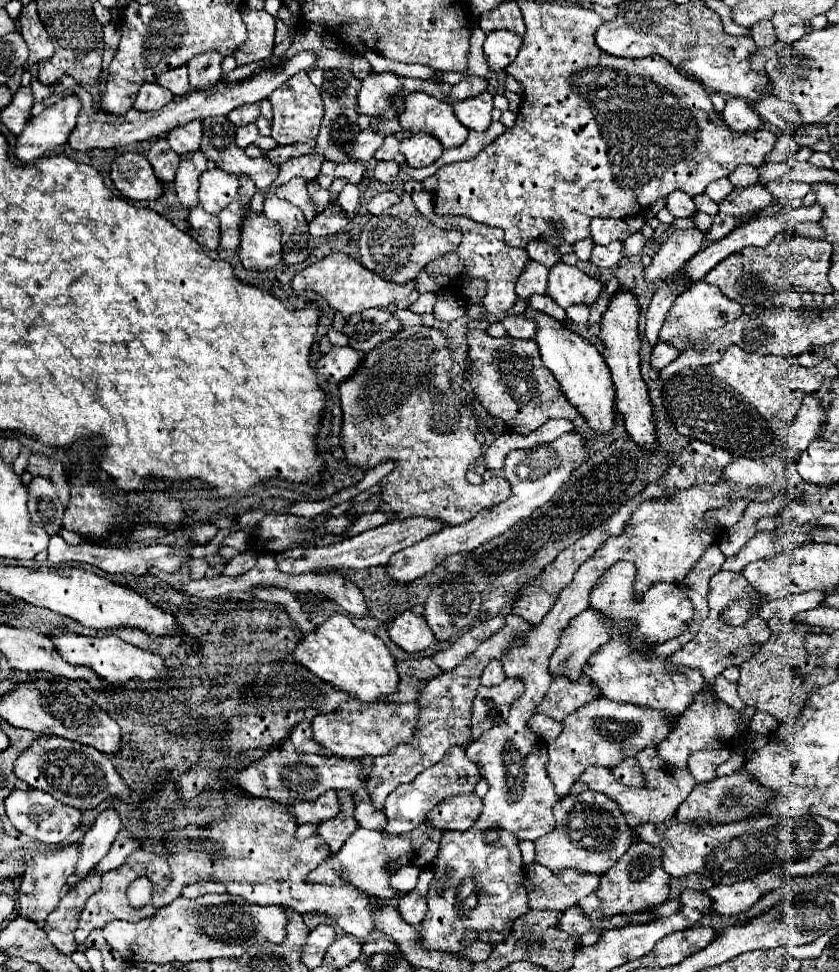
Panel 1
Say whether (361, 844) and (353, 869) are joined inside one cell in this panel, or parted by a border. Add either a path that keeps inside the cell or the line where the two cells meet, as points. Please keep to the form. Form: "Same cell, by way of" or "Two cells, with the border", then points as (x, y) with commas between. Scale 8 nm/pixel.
Same cell, by way of (356, 857)

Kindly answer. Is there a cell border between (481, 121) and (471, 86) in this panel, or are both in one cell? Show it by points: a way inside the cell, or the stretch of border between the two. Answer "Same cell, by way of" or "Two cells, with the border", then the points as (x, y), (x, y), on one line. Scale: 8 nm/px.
Two cells, with the border (453, 105), (458, 101), (463, 101), (466, 99), (471, 99), (472, 97), (476, 97), (476, 95), (480, 95), (480, 93), (483, 93), (486, 90)

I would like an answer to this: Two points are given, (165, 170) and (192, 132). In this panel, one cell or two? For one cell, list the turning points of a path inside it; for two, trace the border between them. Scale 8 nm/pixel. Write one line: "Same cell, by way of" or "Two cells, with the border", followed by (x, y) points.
Two cells, with the border (166, 137), (168, 143), (170, 144), (170, 147), (181, 158)

